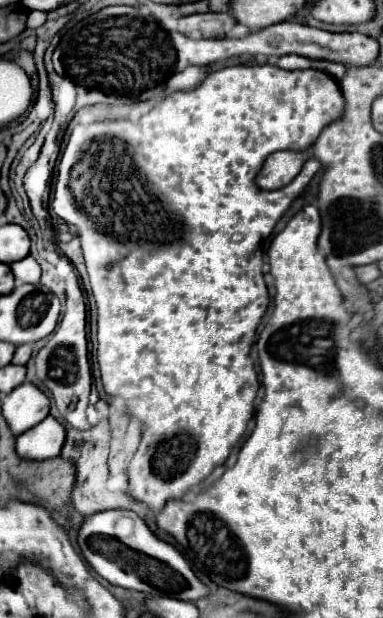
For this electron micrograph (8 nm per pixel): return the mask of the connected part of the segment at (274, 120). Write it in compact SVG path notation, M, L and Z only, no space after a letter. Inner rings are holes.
M263 64L263 66L231 66L231 68L211 72L197 88L187 92L173 92L171 96L167 96L149 114L139 118L137 124L127 120L95 124L93 122L95 105L92 108L80 110L86 112L85 118L78 124L74 124L69 142L63 150L63 160L59 164L59 178L57 178L57 188L61 192L55 194L53 210L59 218L73 224L81 238L81 248L83 248L91 290L93 290L93 296L97 302L97 314L99 314L97 316L97 342L99 342L97 358L99 358L103 388L109 396L125 398L129 414L143 422L141 446L127 466L129 494L137 502L145 504L147 508L161 510L169 500L181 500L193 486L203 482L217 466L223 466L231 450L239 444L247 422L253 418L253 400L259 388L259 380L253 370L251 344L253 344L253 336L257 332L259 320L267 310L269 296L267 296L267 286L261 272L261 266L263 266L261 256L251 256L251 254L259 248L259 242L263 240L263 236L269 236L273 232L277 220L283 216L289 204L305 190L305 186L309 184L309 180L313 178L313 174L319 170L321 164L315 158L307 158L301 172L287 186L271 192L261 190L255 184L255 176L269 154L277 150L307 150L313 145L316 140L309 140L309 138L319 138L321 130L343 112L343 96L337 82L321 70L313 70L313 68L283 70L271 64Z

